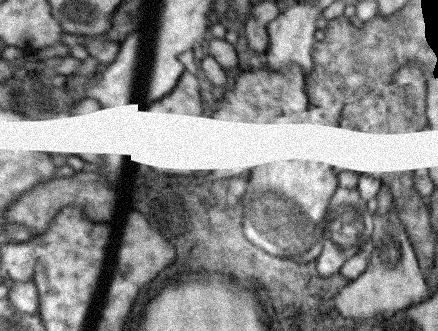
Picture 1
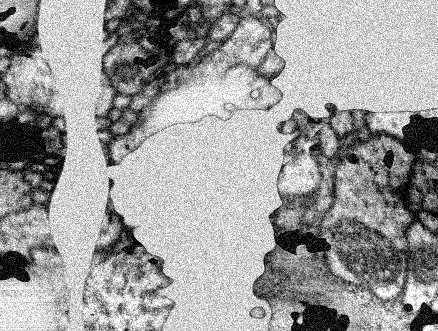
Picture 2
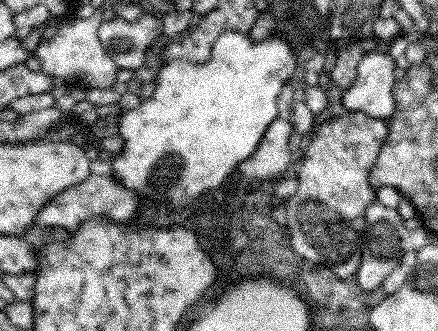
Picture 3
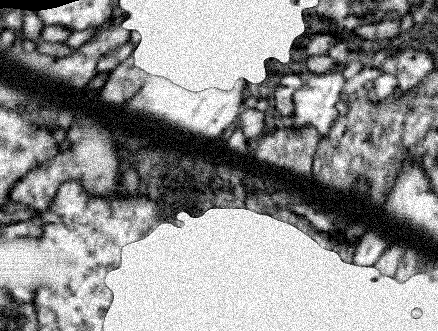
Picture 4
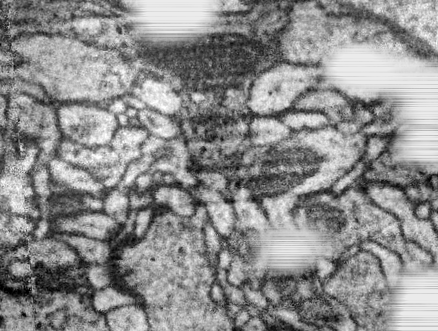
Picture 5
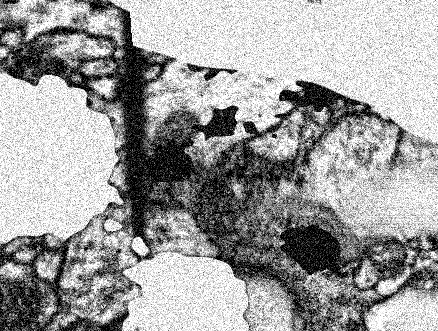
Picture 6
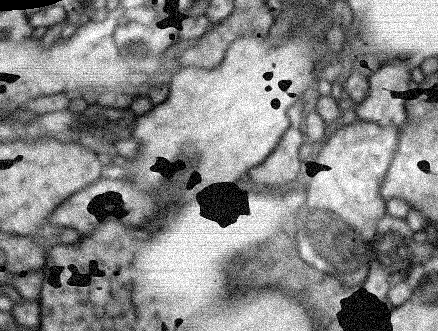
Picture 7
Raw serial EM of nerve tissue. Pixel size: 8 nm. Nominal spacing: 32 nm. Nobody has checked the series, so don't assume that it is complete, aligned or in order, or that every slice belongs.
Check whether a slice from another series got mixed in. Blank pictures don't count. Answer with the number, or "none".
5

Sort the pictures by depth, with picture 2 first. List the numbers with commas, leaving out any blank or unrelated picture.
2, 3, 7, 6, 1, 4

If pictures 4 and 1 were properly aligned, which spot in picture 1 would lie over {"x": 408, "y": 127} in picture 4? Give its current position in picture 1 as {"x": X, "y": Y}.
{"x": 397, "y": 45}

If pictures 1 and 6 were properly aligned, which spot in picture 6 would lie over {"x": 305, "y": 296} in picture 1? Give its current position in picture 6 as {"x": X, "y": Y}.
{"x": 339, "y": 303}

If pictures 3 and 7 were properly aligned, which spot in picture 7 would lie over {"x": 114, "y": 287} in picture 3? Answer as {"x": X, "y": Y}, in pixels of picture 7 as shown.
{"x": 120, "y": 290}

